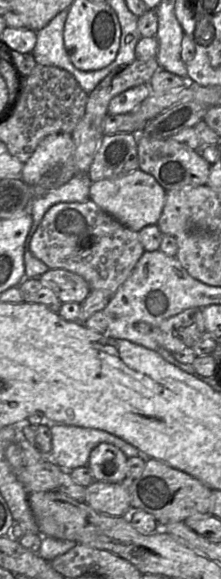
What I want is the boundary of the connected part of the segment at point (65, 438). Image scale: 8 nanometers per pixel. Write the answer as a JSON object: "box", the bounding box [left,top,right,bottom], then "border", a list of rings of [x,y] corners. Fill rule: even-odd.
{"box":[46,425,141,471],"border":[[[71,425],[50,426],[52,448],[46,458],[61,469],[71,471],[88,464],[91,451],[101,443],[118,447],[128,457],[137,457],[141,452],[123,439],[106,431]]]}

